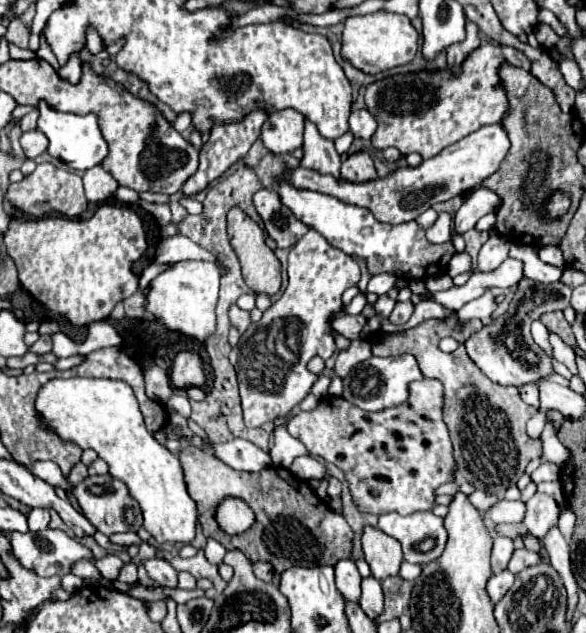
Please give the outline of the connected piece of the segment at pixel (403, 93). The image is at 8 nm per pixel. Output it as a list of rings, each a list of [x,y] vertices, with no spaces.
[[[485,44],[479,46],[461,66],[461,74],[455,76],[449,68],[441,70],[441,72],[417,72],[417,74],[405,74],[405,76],[391,76],[385,78],[381,82],[373,82],[367,86],[365,92],[365,104],[369,108],[369,112],[373,110],[375,118],[377,118],[377,130],[371,138],[373,146],[379,150],[385,150],[389,146],[397,148],[403,156],[417,152],[421,154],[423,160],[437,156],[445,146],[459,142],[461,138],[465,138],[467,134],[479,130],[481,126],[487,124],[497,124],[507,113],[509,108],[506,92],[501,86],[498,75],[499,64],[501,62],[509,62],[513,66],[521,66],[523,70],[531,70],[531,62],[529,58],[509,46],[495,46],[495,44]]]

